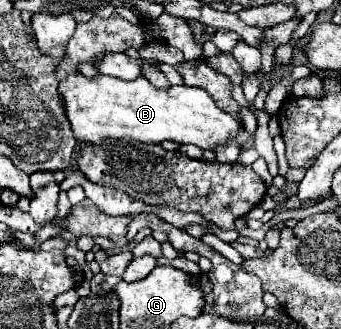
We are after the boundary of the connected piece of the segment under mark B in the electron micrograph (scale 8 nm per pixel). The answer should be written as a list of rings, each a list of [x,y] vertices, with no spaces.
[[[76,73],[60,81],[58,91],[64,99],[74,137],[94,145],[102,145],[108,139],[132,139],[140,143],[174,141],[192,143],[204,151],[216,151],[218,147],[226,147],[230,141],[236,141],[238,149],[244,151],[244,145],[254,139],[254,133],[246,131],[244,125],[230,113],[216,107],[214,99],[210,99],[206,91],[188,85],[154,89],[144,77],[134,81],[122,81],[106,75],[86,79],[82,73]]]

